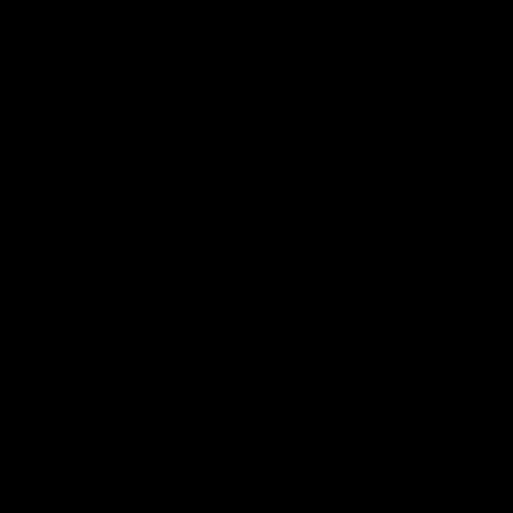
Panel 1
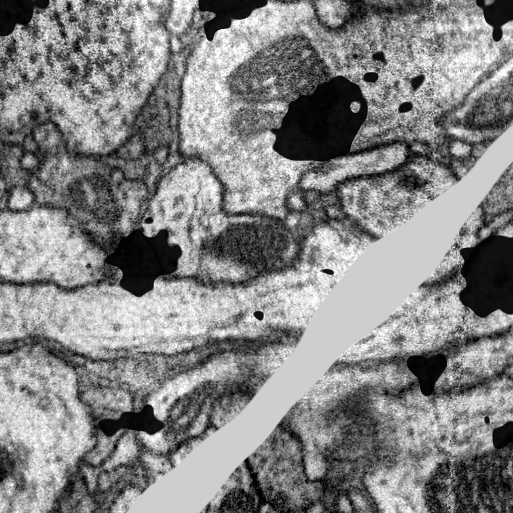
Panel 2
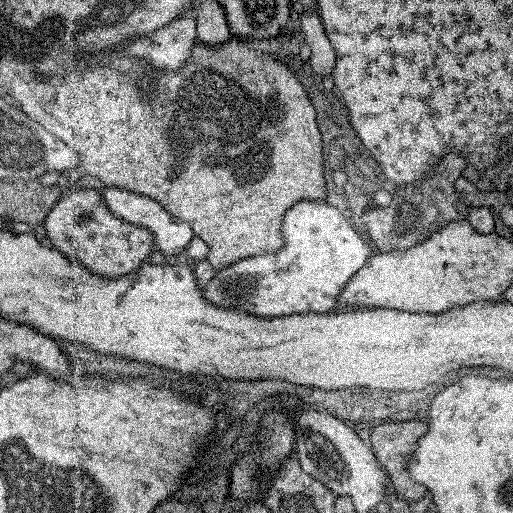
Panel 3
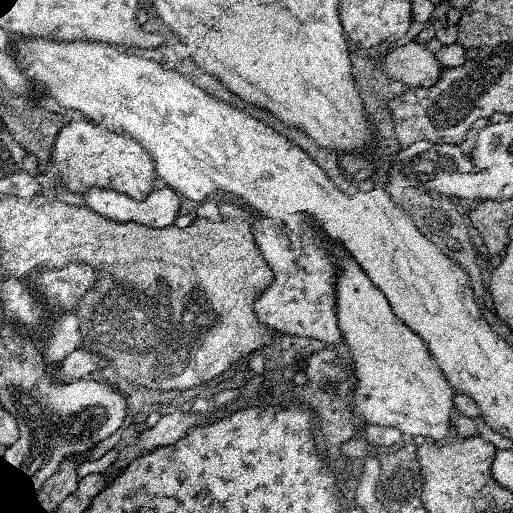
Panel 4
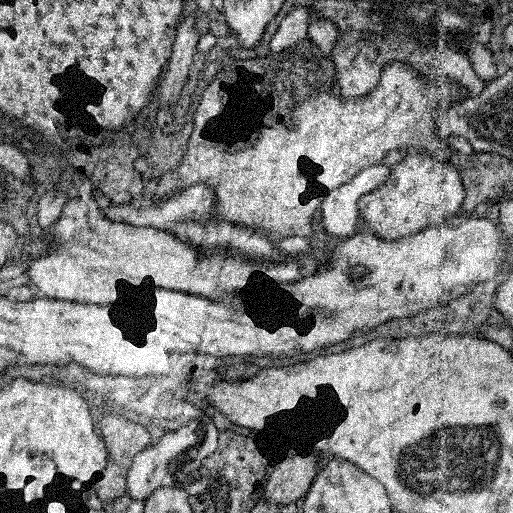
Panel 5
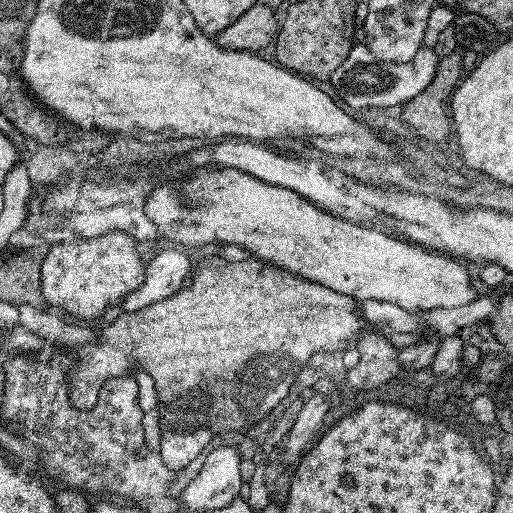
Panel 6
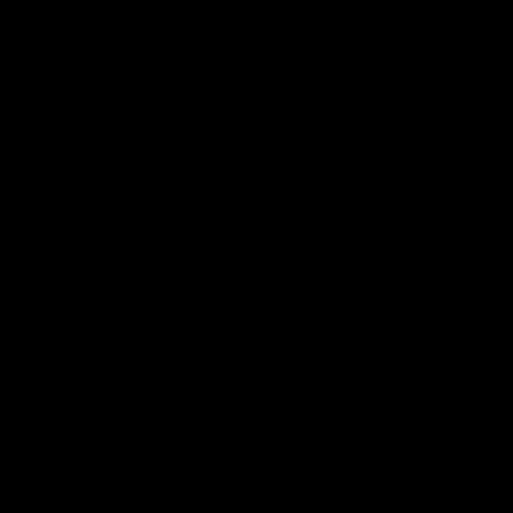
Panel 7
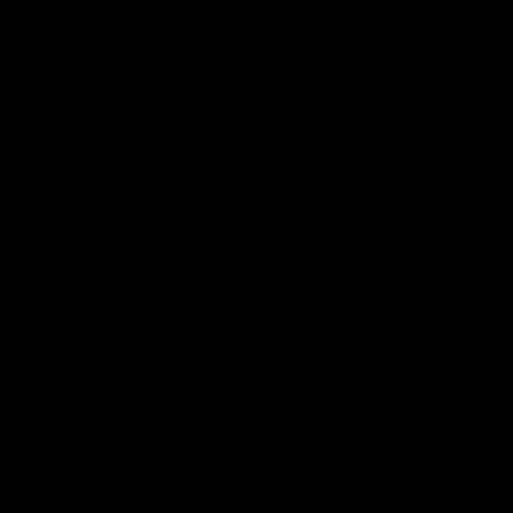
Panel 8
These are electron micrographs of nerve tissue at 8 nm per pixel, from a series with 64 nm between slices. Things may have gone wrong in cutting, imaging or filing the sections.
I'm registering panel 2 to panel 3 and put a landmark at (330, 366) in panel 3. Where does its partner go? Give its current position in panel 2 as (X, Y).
(171, 330)

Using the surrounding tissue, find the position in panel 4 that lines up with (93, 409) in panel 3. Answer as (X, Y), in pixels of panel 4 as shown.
(227, 33)

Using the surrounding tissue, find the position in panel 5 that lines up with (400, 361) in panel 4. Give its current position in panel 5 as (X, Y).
(90, 277)

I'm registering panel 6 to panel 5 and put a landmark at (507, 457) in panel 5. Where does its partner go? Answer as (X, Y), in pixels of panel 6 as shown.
(45, 0)

